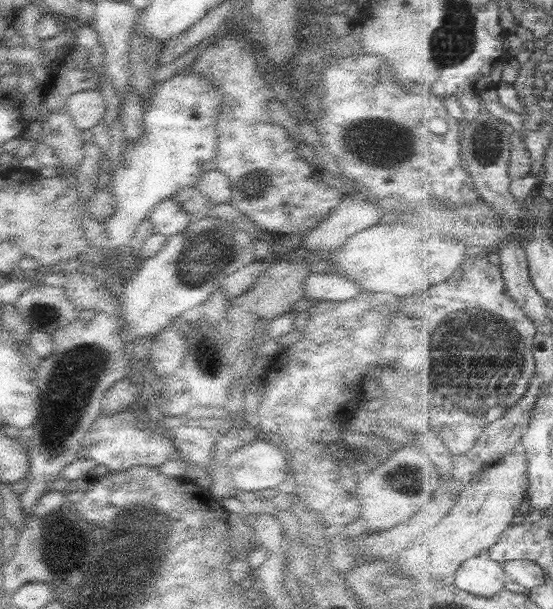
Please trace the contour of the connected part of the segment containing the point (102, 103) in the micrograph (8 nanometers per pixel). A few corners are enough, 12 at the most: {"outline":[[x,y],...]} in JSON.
{"outline":[[99,88],[76,92],[68,100],[79,130],[104,118],[107,101]]}

